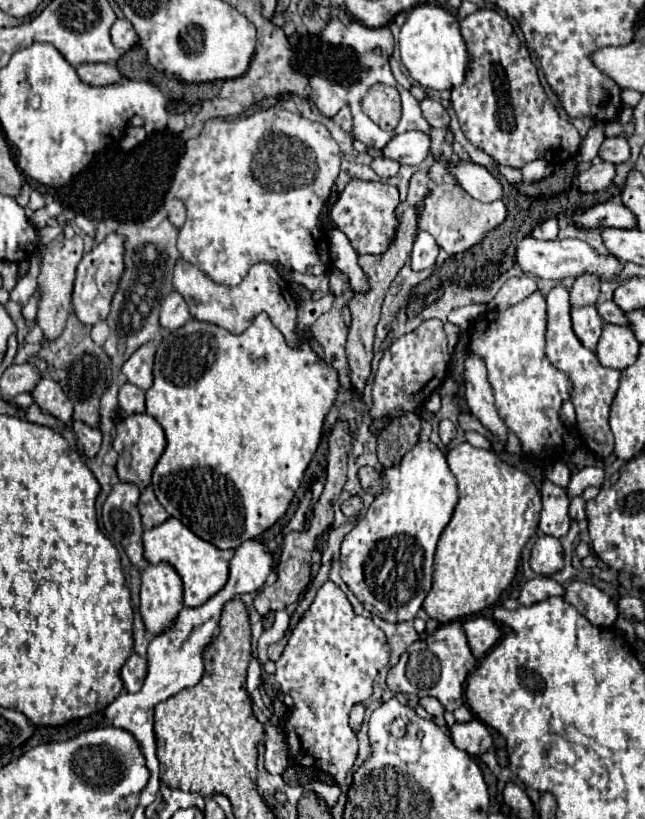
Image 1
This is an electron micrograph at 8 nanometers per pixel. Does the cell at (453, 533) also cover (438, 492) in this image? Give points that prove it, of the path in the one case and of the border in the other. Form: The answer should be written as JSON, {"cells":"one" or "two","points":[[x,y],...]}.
{"cells":"two","points":[[422,607],[428,592],[432,589],[433,559],[438,540],[444,528],[450,522],[459,500],[457,480],[448,466],[445,454]]}

